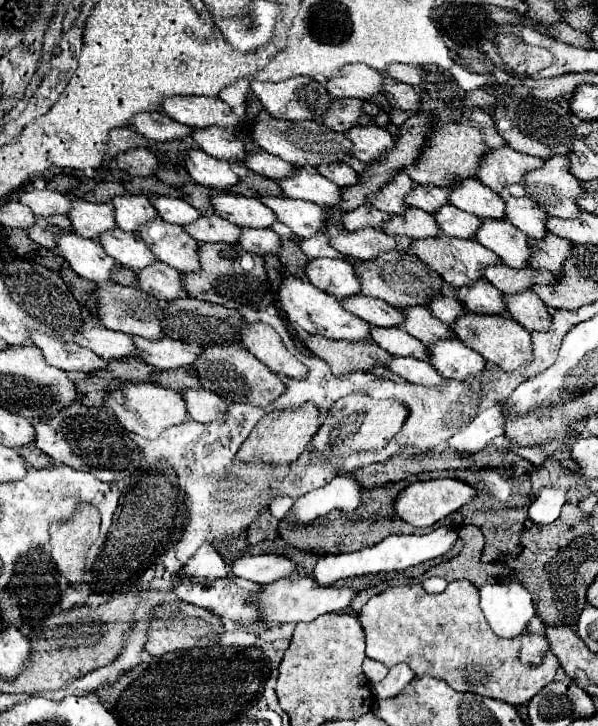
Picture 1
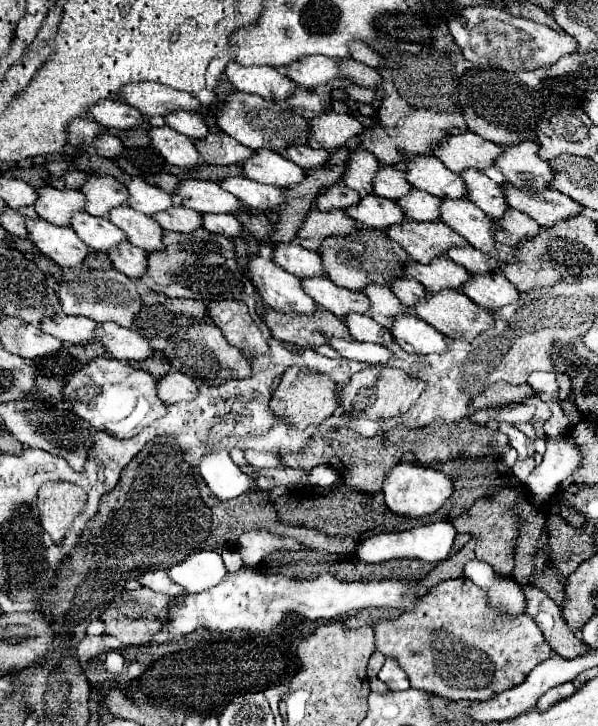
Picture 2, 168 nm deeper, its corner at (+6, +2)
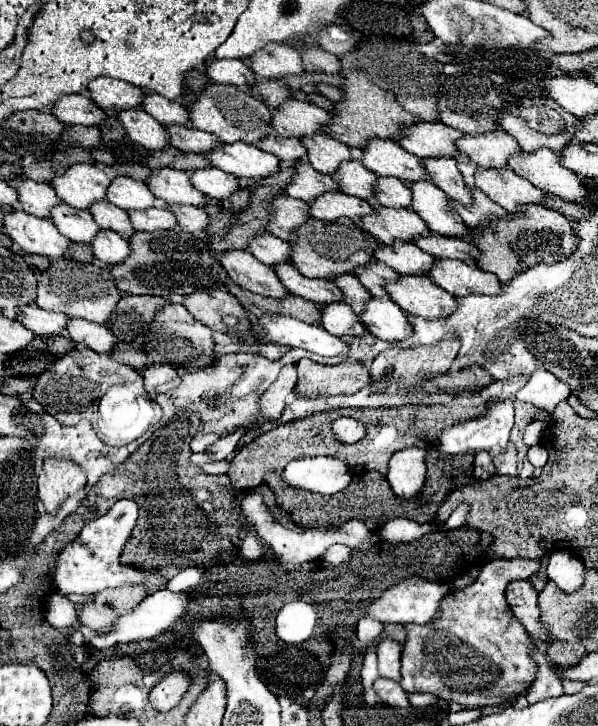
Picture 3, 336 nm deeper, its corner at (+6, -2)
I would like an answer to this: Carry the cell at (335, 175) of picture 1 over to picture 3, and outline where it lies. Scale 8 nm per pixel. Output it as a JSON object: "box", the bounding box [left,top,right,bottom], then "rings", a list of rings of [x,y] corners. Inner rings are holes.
{"box":[259,135,307,163],"rings":[[[281,135],[267,137],[265,141],[261,141],[259,149],[269,151],[269,153],[273,153],[275,157],[279,157],[281,161],[291,161],[291,163],[307,157],[307,151],[305,151],[305,147],[301,145],[301,141],[299,141],[299,139],[293,139],[293,137],[291,137],[291,139],[285,139],[285,137],[281,137]]]}

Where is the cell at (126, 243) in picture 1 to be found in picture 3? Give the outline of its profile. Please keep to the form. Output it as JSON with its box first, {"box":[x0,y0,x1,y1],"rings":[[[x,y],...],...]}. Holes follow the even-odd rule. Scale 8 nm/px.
{"box":[51,203,101,243],"rings":[[[65,203],[53,207],[51,219],[57,225],[57,229],[73,243],[91,243],[101,231],[101,227],[93,221],[89,211],[73,209]]]}

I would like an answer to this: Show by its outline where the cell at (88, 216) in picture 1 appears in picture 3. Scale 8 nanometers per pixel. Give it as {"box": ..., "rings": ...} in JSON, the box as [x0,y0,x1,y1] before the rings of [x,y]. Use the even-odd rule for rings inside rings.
{"box":[13,177,61,219],"rings":[[[21,177],[13,185],[19,193],[19,201],[23,203],[23,211],[31,213],[39,219],[49,219],[51,209],[61,203],[61,199],[53,191],[53,187],[47,183],[35,183],[31,179]]]}

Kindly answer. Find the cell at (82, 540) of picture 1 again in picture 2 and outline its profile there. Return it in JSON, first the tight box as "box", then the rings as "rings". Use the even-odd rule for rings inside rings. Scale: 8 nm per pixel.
{"box":[37,481,87,543],"rings":[[[45,481],[45,485],[41,485],[37,497],[41,525],[55,543],[63,541],[71,521],[83,511],[85,503],[87,493],[79,485],[67,481]]]}

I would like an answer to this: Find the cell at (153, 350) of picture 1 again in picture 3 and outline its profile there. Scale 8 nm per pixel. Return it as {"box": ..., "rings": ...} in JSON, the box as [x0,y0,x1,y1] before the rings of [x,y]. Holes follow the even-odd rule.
{"box":[67,319,119,353],"rings":[[[71,319],[67,331],[75,343],[83,343],[95,353],[113,353],[119,343],[109,327],[85,319]]]}

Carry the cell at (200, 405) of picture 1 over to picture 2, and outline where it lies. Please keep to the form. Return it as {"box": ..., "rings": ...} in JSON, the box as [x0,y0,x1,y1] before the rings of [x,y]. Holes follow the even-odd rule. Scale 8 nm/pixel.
{"box":[157,371,197,403],"rings":[[[169,371],[157,379],[157,395],[163,403],[179,403],[197,397],[197,385],[179,371]]]}

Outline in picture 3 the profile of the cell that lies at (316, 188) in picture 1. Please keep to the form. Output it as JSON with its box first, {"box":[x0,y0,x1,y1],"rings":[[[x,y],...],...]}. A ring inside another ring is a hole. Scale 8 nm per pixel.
{"box":[205,143,279,179],"rings":[[[231,143],[223,145],[221,149],[213,149],[213,153],[207,153],[205,157],[209,157],[215,167],[235,177],[263,179],[279,173],[279,159],[255,145]]]}

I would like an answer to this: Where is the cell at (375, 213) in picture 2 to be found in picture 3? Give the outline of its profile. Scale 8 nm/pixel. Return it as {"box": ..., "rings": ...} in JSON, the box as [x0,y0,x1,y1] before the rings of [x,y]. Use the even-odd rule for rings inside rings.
{"box":[311,191,373,221],"rings":[[[341,191],[337,193],[325,193],[325,197],[317,197],[317,201],[311,201],[311,211],[315,219],[321,221],[337,221],[337,219],[361,219],[365,215],[373,213],[373,205],[365,199],[345,195]]]}

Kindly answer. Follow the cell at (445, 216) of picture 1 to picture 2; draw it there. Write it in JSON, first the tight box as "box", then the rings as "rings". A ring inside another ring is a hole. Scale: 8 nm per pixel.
{"box":[395,189,439,221],"rings":[[[411,189],[409,195],[401,197],[395,201],[401,209],[405,209],[405,215],[415,219],[415,221],[437,221],[439,219],[439,199],[419,191],[419,189]]]}

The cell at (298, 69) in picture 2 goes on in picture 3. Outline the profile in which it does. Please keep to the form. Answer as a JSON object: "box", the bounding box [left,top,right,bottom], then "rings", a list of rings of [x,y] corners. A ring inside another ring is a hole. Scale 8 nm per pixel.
{"box":[249,45,305,79],"rings":[[[273,45],[265,53],[251,57],[249,67],[263,79],[283,79],[289,75],[303,75],[305,65],[301,53],[289,45]]]}

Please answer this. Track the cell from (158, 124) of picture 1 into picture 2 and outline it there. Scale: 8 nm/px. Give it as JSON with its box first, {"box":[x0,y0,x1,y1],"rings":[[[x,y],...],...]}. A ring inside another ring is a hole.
{"box":[89,99,147,129],"rings":[[[119,99],[99,101],[97,105],[91,105],[89,117],[107,129],[131,129],[147,123],[147,119],[137,109],[131,109]]]}

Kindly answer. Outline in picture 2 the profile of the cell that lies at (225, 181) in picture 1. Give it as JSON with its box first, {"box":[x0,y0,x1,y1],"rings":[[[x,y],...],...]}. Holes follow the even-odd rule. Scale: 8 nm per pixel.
{"box":[149,123,203,169],"rings":[[[149,123],[149,137],[151,137],[151,145],[171,165],[191,169],[191,167],[197,167],[203,163],[193,141],[189,141],[189,137],[181,137],[181,133],[169,129],[167,125],[155,127]]]}

